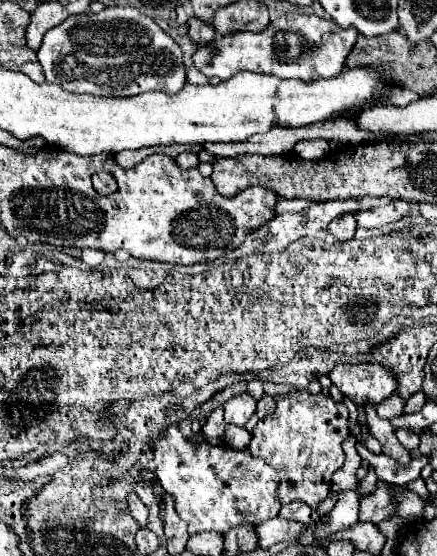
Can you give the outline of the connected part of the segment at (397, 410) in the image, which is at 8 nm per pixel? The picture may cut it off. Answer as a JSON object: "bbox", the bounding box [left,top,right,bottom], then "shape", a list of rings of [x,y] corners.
{"bbox":[376,393,404,419],"shape":[[[396,393],[376,405],[376,413],[382,419],[392,419],[392,417],[400,415],[402,409],[404,409],[404,399],[400,395],[396,395]]]}

